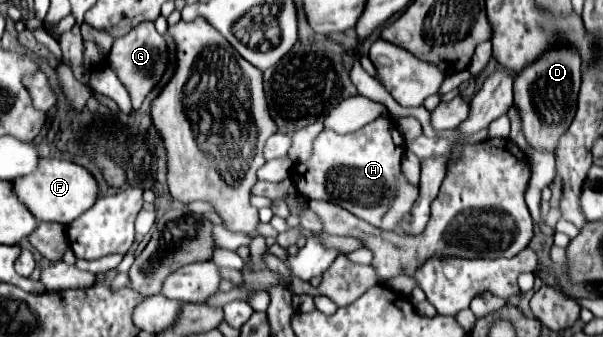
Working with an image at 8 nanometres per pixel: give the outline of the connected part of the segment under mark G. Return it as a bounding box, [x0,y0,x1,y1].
[108,21,170,109]

